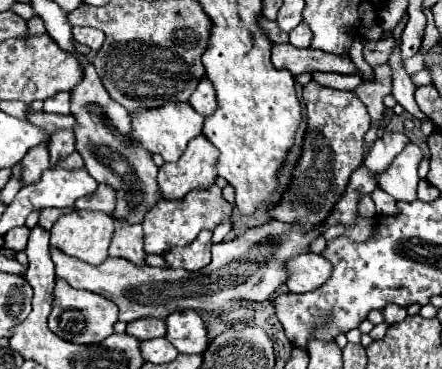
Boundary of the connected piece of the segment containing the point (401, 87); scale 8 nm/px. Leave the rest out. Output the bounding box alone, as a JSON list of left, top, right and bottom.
[389,47,425,121]

